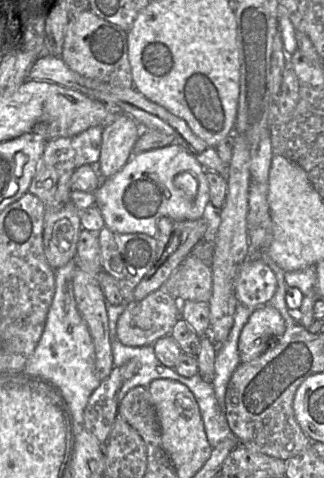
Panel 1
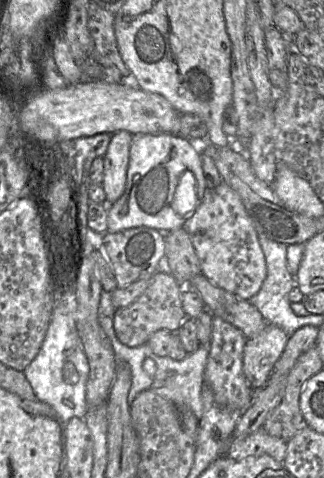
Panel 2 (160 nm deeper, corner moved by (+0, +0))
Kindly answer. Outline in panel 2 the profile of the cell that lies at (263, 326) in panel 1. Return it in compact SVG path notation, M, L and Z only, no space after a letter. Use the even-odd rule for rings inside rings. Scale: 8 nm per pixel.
M268 323L256 337L247 339L243 354L243 372L254 390L263 388L268 382L288 338L280 327Z

